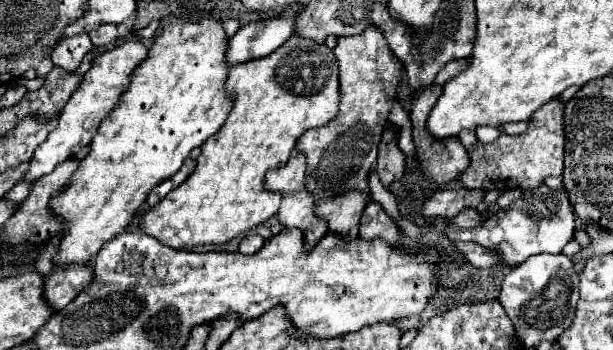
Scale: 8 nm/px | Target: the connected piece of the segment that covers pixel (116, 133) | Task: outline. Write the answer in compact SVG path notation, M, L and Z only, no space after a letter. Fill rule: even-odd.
M201 20L197 24L183 22L165 22L161 34L155 38L149 48L147 60L143 60L129 78L129 90L121 94L119 104L111 114L99 124L99 132L89 144L89 154L79 160L77 170L71 176L71 182L51 198L49 210L53 218L61 222L61 242L57 246L57 254L53 258L55 266L79 264L87 266L103 248L105 242L125 232L141 204L145 204L149 192L171 178L183 166L185 158L193 148L199 148L207 138L211 138L225 122L231 100L225 96L225 78L227 78L227 62L223 58L227 50L227 38L221 22Z

